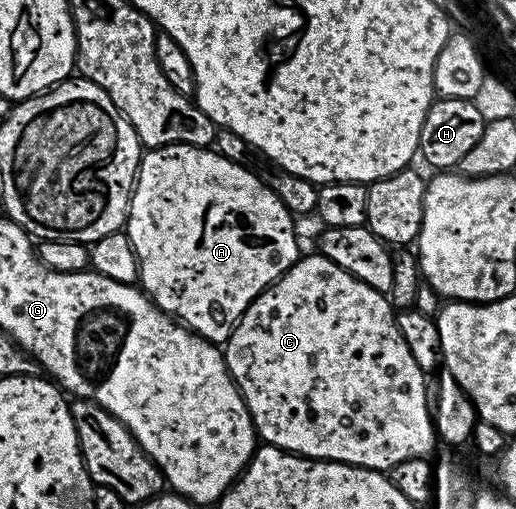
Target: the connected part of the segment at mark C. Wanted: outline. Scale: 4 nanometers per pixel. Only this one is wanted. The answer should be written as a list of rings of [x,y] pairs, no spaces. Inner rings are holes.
[[[325,254],[317,255],[303,255],[279,280],[265,288],[238,319],[224,345],[226,365],[234,383],[246,399],[257,439],[262,444],[271,444],[283,452],[292,452],[295,456],[309,456],[312,460],[339,460],[342,464],[374,468],[378,472],[386,472],[395,464],[409,460],[411,456],[429,457],[429,452],[433,450],[434,444],[436,445],[436,433],[432,408],[428,403],[428,388],[426,392],[428,376],[420,366],[416,366],[416,358],[412,358],[412,350],[408,350],[408,342],[404,342],[400,334],[396,309],[390,303],[387,293],[377,292],[372,286],[360,282],[351,272],[332,262]],[[302,398],[305,400],[304,412],[311,419],[302,419]]]

